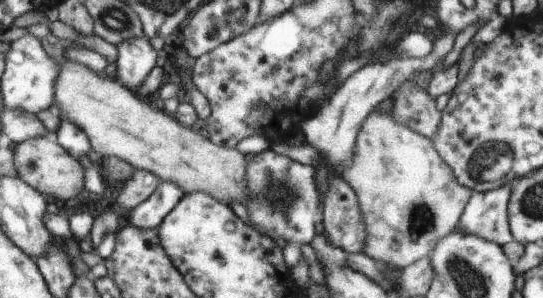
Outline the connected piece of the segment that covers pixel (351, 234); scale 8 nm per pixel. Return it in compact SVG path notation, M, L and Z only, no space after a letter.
M337 175L323 194L324 236L347 254L363 252L369 235L357 200L354 189Z

